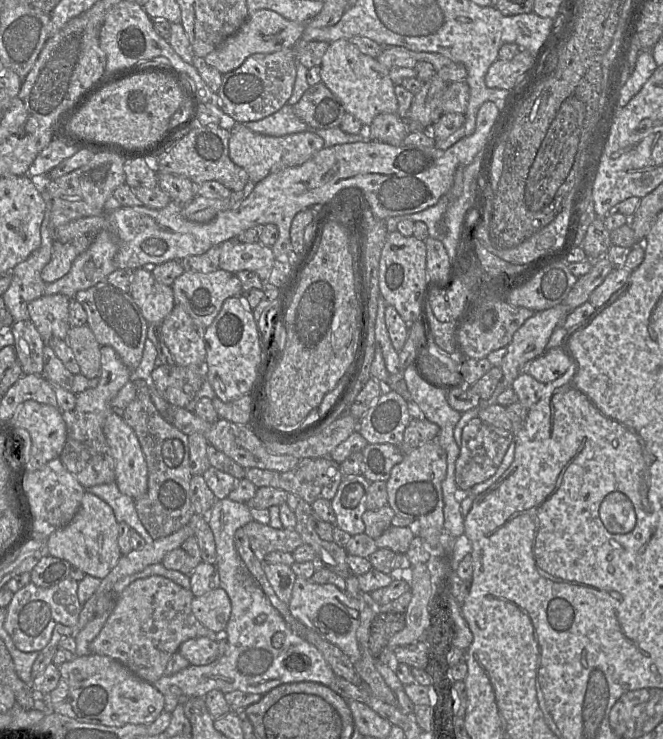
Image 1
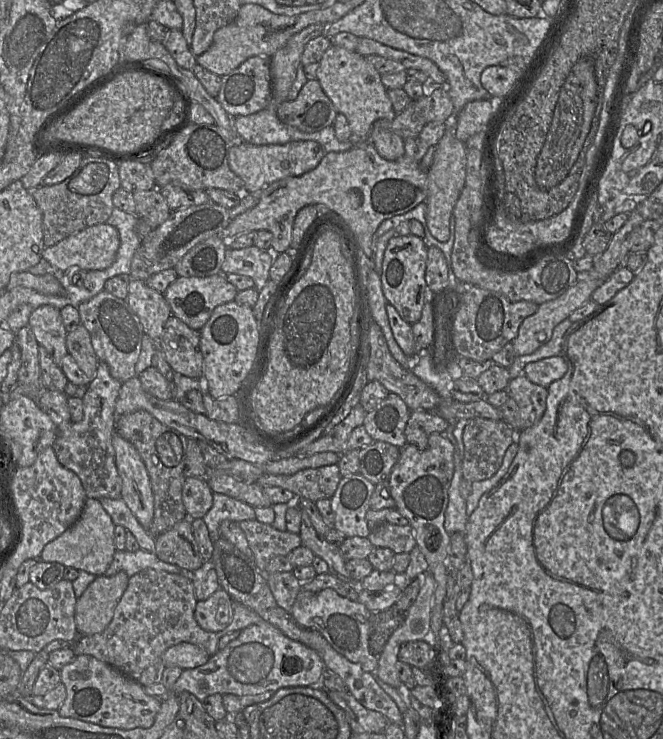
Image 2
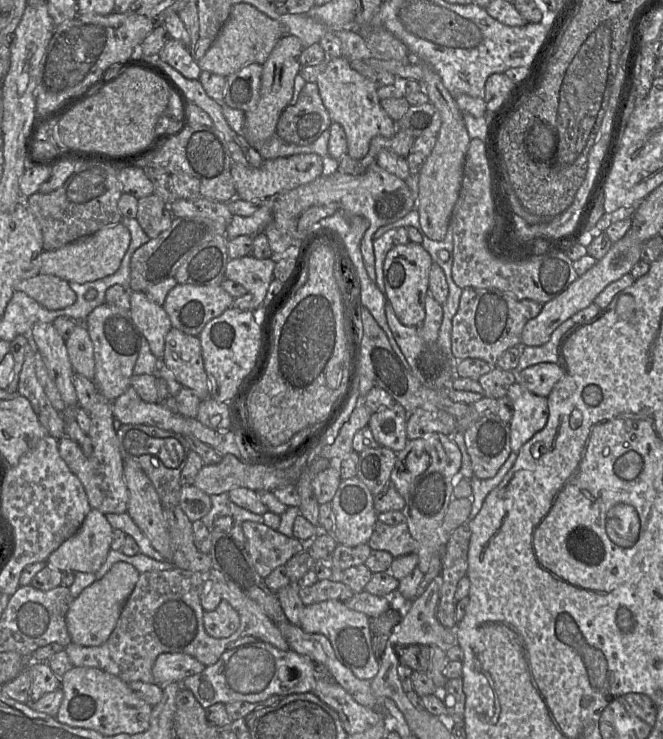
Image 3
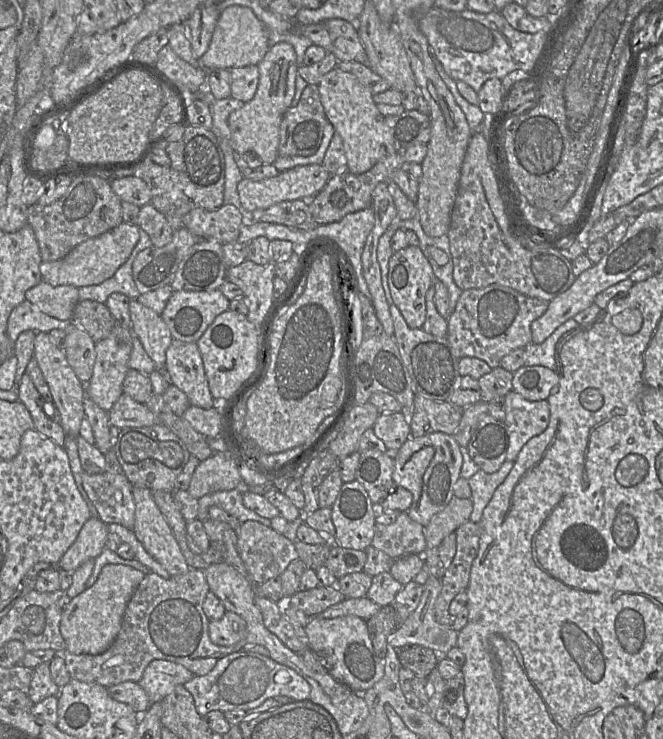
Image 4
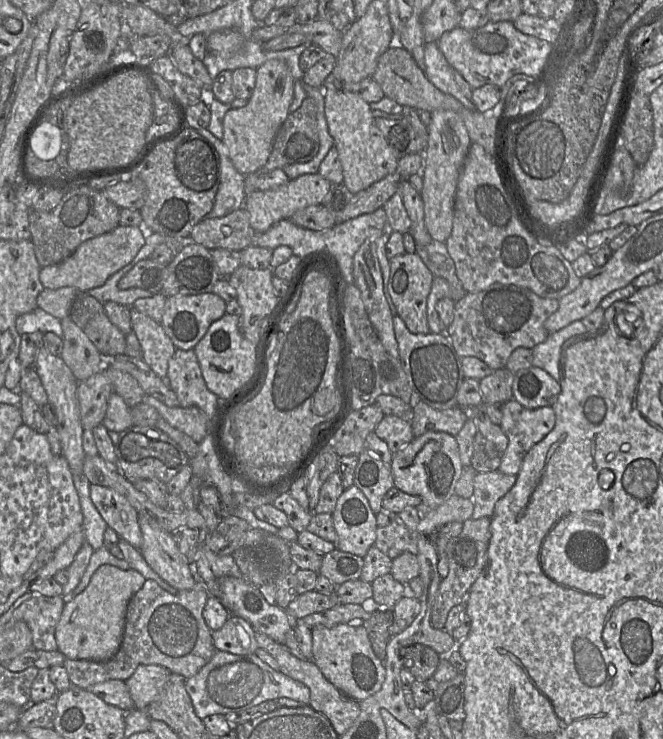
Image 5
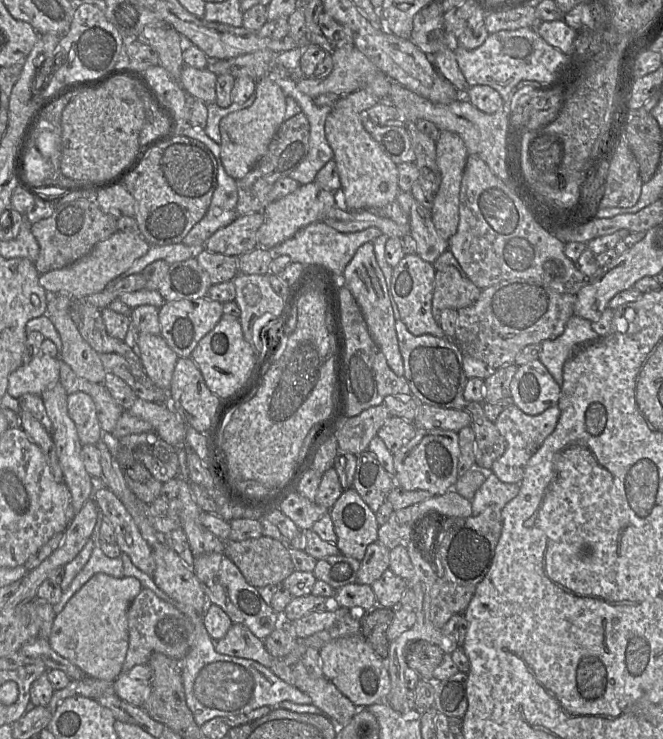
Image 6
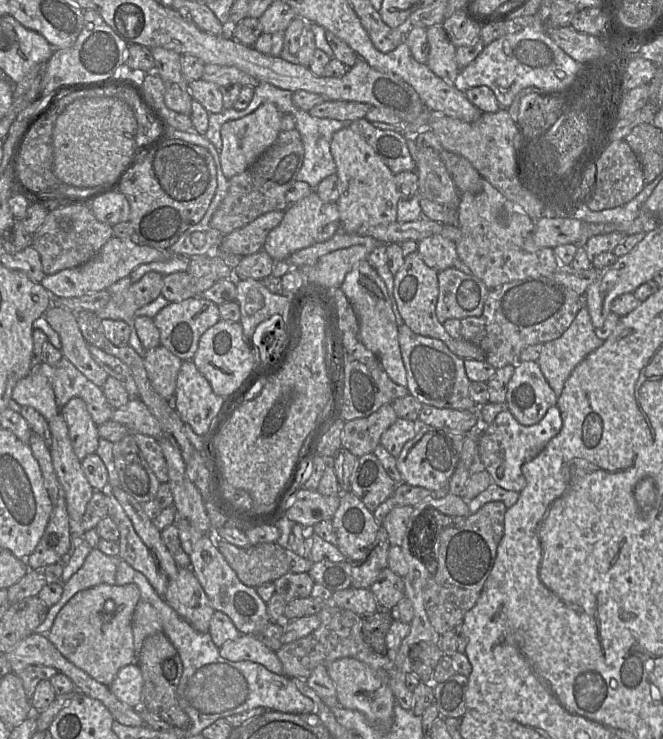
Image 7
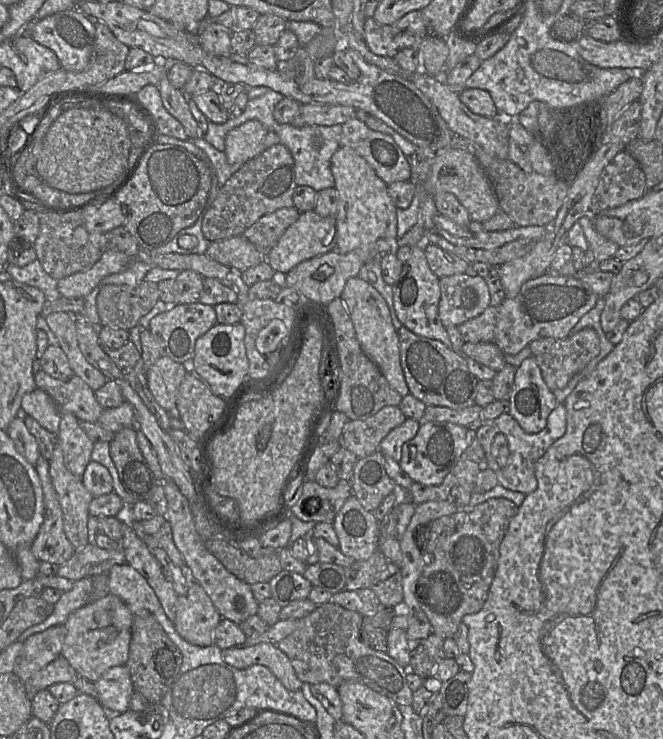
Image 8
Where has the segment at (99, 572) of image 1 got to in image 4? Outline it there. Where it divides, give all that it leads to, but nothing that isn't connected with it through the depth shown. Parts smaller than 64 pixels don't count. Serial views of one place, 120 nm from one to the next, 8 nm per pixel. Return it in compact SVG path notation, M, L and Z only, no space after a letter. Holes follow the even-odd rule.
M90 517L81 528L76 540L74 543L70 546L70 548L65 552L65 554L61 557L58 565L52 565L57 566L60 570L74 572L79 566L81 566L84 562L95 559L98 557L104 548L106 548L106 541L109 534L108 525L105 524L99 517Z

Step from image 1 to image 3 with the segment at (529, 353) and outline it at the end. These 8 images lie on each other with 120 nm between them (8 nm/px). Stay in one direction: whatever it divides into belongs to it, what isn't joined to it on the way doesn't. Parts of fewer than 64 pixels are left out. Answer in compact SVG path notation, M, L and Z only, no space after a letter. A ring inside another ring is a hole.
M624 236L619 241L612 244L607 254L583 275L573 281L566 290L554 299L543 304L541 312L535 318L529 320L522 331L522 346L542 346L550 340L553 331L564 321L571 318L574 314L588 307L594 299L610 283L618 280L625 274L630 273L633 266L641 260L642 244L630 236Z

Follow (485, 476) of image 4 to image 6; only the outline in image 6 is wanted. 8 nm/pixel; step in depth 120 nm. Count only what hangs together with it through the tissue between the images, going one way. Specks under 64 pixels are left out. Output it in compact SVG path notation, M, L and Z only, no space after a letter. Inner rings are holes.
M491 473L471 500L472 516L477 516L489 506L502 509L520 490L519 483L506 483Z

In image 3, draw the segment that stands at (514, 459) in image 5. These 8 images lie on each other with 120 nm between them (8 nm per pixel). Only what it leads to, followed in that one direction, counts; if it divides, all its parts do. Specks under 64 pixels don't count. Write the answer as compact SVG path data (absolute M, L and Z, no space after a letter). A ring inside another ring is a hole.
M517 381L509 387L507 396L514 408L509 422L511 449L518 455L521 447L545 427L549 417L548 402L546 397L533 394Z

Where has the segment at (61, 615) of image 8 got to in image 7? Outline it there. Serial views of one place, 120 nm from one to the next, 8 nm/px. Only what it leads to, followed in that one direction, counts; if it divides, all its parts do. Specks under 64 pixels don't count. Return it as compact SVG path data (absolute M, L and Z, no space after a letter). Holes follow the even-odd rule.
M97 547L91 549L80 569L63 584L60 600L48 608L45 620L36 628L34 633L47 635L59 611L79 591L99 584L115 584L119 560L119 557L108 556Z

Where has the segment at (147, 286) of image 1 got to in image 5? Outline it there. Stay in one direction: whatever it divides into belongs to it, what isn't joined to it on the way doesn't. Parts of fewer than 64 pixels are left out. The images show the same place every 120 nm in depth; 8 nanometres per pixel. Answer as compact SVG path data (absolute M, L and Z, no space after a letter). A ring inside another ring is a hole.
M134 307L130 308L132 331L142 349L143 361L161 379L166 379L168 362L176 351L161 323L154 321Z

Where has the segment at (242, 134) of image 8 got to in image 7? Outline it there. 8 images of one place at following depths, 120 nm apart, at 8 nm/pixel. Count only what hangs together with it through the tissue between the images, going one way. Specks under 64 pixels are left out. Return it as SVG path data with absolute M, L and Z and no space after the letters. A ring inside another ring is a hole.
M264 103L252 113L224 123L221 127L222 148L219 152L223 174L230 179L252 166L275 142L281 132L283 114L274 103Z

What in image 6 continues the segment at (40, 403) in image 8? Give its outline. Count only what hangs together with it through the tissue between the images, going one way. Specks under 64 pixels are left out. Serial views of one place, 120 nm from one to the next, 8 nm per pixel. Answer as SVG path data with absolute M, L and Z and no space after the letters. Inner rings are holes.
M39 354L9 375L7 393L17 399L27 393L41 396L58 382L59 357Z

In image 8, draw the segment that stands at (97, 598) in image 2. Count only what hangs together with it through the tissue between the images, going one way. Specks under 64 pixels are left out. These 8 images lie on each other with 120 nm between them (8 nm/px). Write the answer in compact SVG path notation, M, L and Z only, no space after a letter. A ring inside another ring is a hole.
M108 594L91 601L69 615L64 623L66 635L61 656L67 659L77 675L95 682L110 668L128 661L133 613L116 595Z

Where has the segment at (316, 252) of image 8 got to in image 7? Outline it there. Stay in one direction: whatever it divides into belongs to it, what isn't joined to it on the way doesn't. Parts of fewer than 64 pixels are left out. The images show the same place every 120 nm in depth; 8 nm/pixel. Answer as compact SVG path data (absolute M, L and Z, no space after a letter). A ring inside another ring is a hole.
M315 190L300 201L290 204L281 223L267 236L263 246L274 261L286 261L294 252L331 239L340 229L337 203L322 201Z

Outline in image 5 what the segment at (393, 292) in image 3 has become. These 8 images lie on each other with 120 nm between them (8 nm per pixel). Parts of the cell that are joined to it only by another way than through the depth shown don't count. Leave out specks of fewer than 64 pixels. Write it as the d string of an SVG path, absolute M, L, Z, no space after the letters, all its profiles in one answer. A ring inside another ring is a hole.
M406 252L395 256L389 262L390 278L388 289L398 315L411 333L430 333L427 319L427 299L431 291L434 275L416 252Z

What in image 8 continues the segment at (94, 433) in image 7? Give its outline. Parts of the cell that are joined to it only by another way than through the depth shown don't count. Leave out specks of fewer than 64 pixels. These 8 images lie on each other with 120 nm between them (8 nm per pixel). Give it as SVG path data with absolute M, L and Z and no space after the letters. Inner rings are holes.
M63 413L56 434L67 469L82 479L85 468L91 461L94 442L79 425L80 420L72 413Z

